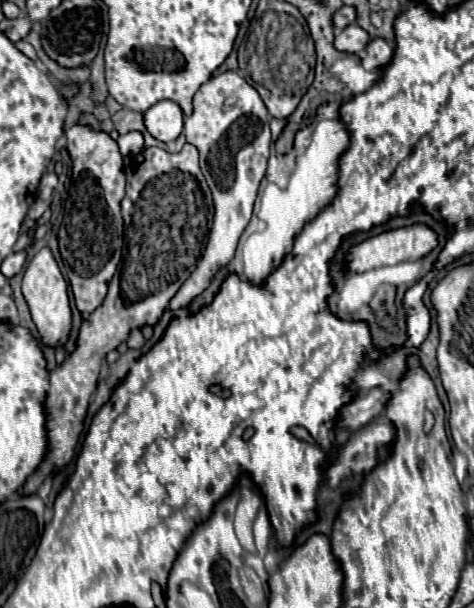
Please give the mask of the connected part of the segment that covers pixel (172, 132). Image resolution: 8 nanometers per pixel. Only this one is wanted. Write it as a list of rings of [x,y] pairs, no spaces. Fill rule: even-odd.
[[[159,101],[149,107],[143,115],[143,121],[147,131],[163,143],[175,141],[183,131],[183,111],[179,111],[179,105],[171,101]]]

